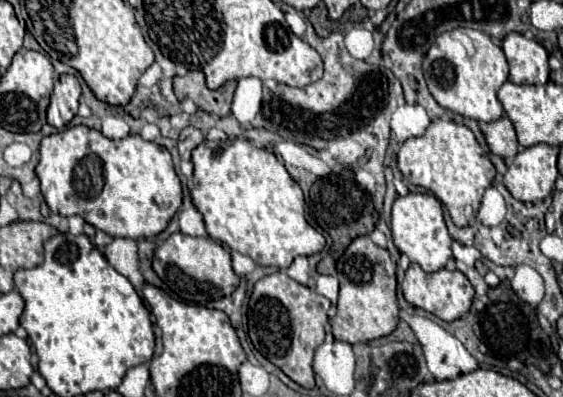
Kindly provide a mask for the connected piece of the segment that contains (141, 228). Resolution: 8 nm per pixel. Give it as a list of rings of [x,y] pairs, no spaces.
[[[84,125],[48,135],[40,143],[40,171],[36,165],[36,175],[38,173],[44,201],[52,213],[64,217],[80,215],[86,223],[108,233],[110,237],[154,237],[166,229],[168,221],[182,205],[182,187],[170,153],[156,143],[144,141],[140,135],[128,135],[126,139],[112,141],[100,131]]]

